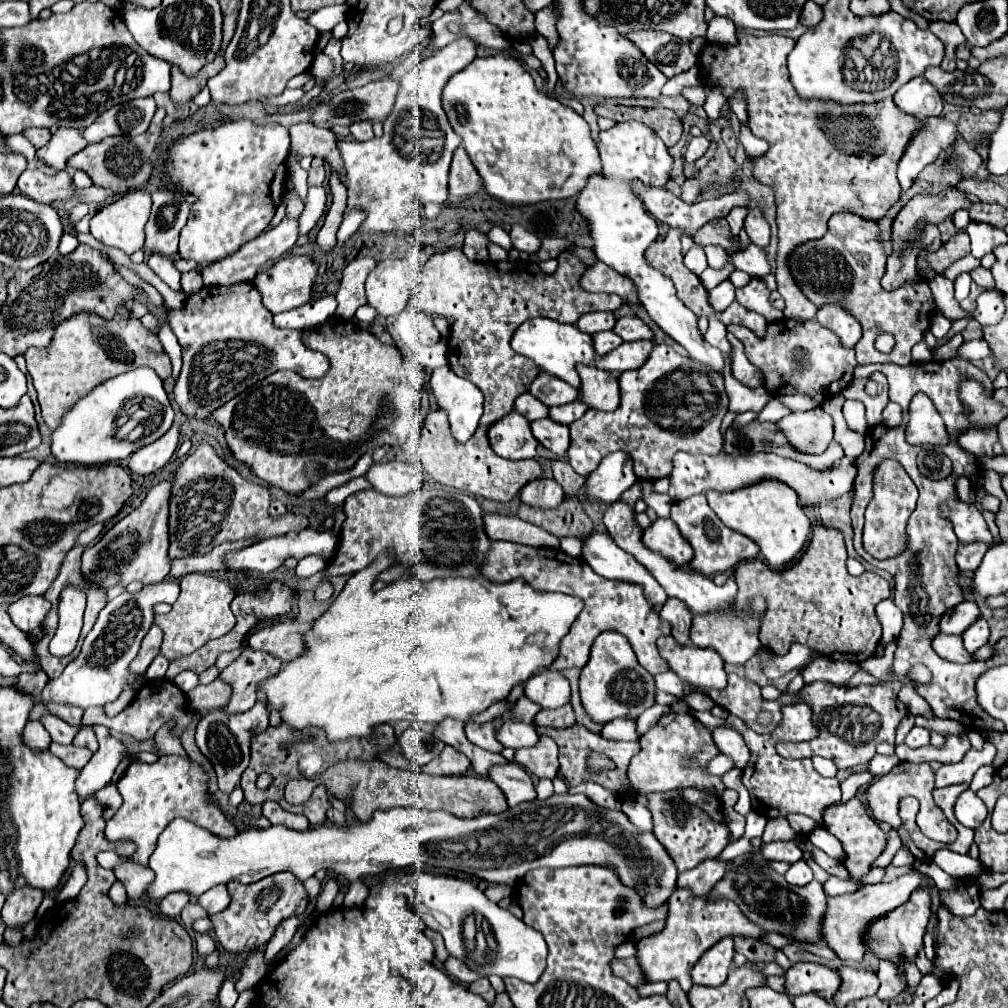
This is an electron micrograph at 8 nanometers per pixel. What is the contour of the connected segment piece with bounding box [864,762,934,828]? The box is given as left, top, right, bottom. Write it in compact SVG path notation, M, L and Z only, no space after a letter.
M900 762L886 776L874 780L864 794L868 808L876 820L890 824L892 828L900 826L898 804L906 796L914 798L932 798L934 790L934 772L928 764L906 764Z

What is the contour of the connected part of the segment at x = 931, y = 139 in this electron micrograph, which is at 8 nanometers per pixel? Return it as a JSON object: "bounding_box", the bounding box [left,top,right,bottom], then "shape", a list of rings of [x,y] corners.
{"bounding_box":[898,116,956,192],"shape":[[[942,116],[926,118],[924,122],[924,128],[914,136],[898,164],[898,180],[902,184],[902,192],[906,192],[912,186],[922,168],[932,164],[938,158],[938,154],[952,146],[956,140],[954,122]]]}

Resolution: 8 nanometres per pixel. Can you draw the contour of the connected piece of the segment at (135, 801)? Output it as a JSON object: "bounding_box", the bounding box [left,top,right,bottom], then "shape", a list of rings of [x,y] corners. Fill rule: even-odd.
{"bounding_box":[106,756,234,864],"shape":[[[162,756],[154,764],[134,762],[128,766],[116,786],[124,802],[120,810],[108,820],[106,838],[132,840],[138,846],[132,858],[140,864],[148,864],[148,858],[156,848],[158,836],[178,816],[194,820],[196,824],[208,828],[218,836],[234,836],[234,824],[224,816],[220,806],[208,798],[208,774],[196,760],[188,756]]]}

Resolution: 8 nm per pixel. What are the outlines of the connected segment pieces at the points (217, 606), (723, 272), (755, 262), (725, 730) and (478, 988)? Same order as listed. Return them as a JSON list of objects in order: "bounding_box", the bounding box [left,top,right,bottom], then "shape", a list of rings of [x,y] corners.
[{"bounding_box":[154,574,236,660],"shape":[[[188,574],[182,578],[180,588],[182,592],[176,604],[172,606],[172,612],[156,616],[154,620],[154,624],[158,624],[164,630],[162,656],[166,656],[168,660],[178,660],[182,656],[188,656],[190,652],[204,646],[208,640],[228,634],[236,624],[236,618],[230,610],[230,602],[236,596],[236,592],[230,582],[222,582],[206,574]]]},{"bounding_box":[700,264,734,290],"shape":[[[726,264],[726,268],[712,270],[712,272],[702,272],[700,280],[702,280],[704,288],[706,288],[706,290],[710,290],[710,288],[716,288],[722,280],[726,280],[732,272],[734,272],[734,266],[732,266],[732,264]]]},{"bounding_box":[730,244,772,278],"shape":[[[750,244],[748,250],[744,252],[736,252],[730,256],[730,262],[738,268],[738,270],[744,270],[748,272],[750,276],[756,276],[756,278],[762,278],[766,274],[772,274],[772,268],[770,268],[770,262],[768,262],[768,256],[762,248]]]},{"bounding_box":[712,724,750,770],"shape":[[[728,724],[718,726],[712,734],[714,734],[714,742],[716,742],[718,750],[722,754],[734,758],[736,768],[742,770],[748,764],[748,760],[750,760],[750,752],[748,752],[748,746],[742,740],[742,736],[734,728],[730,728]]]},{"bounding_box":[468,978,496,1004],"shape":[[[480,978],[480,980],[476,980],[474,984],[470,984],[468,988],[470,988],[472,992],[476,992],[478,996],[482,996],[484,1000],[488,1000],[488,1004],[492,1004],[494,998],[496,998],[496,992],[494,992],[494,988],[490,986],[488,978]]]}]

